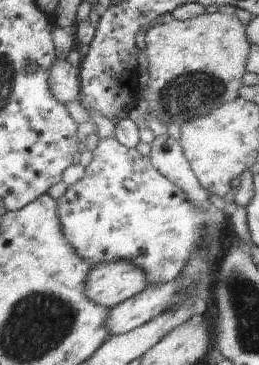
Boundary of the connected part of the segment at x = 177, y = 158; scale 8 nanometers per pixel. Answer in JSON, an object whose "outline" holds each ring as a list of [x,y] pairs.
{"outline":[[[165,134],[155,137],[150,147],[149,156],[154,165],[170,178],[175,186],[185,190],[191,202],[197,204],[199,208],[209,207],[210,194],[193,172],[181,143]]]}

